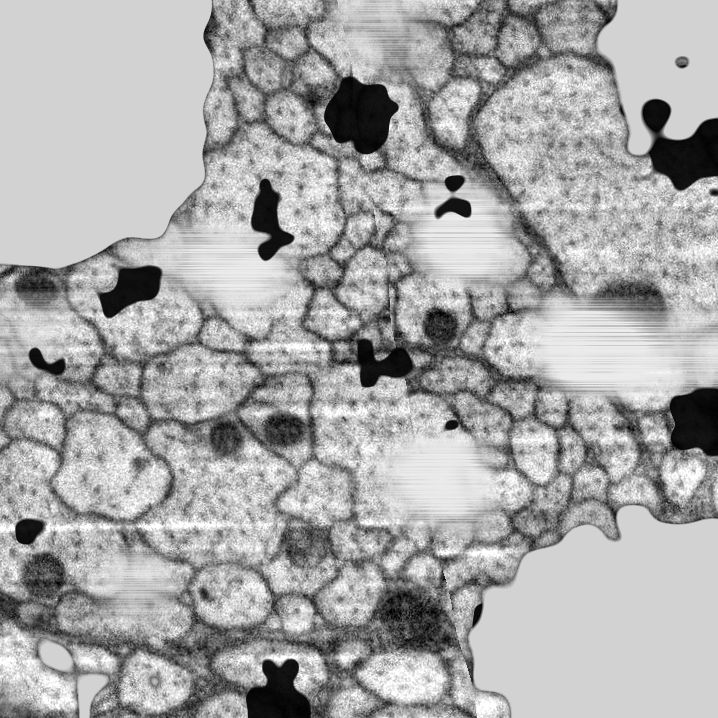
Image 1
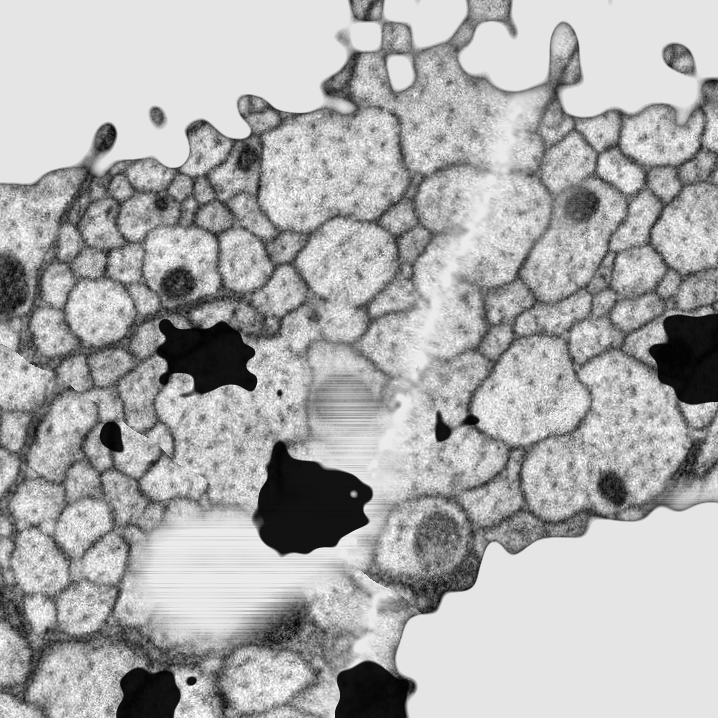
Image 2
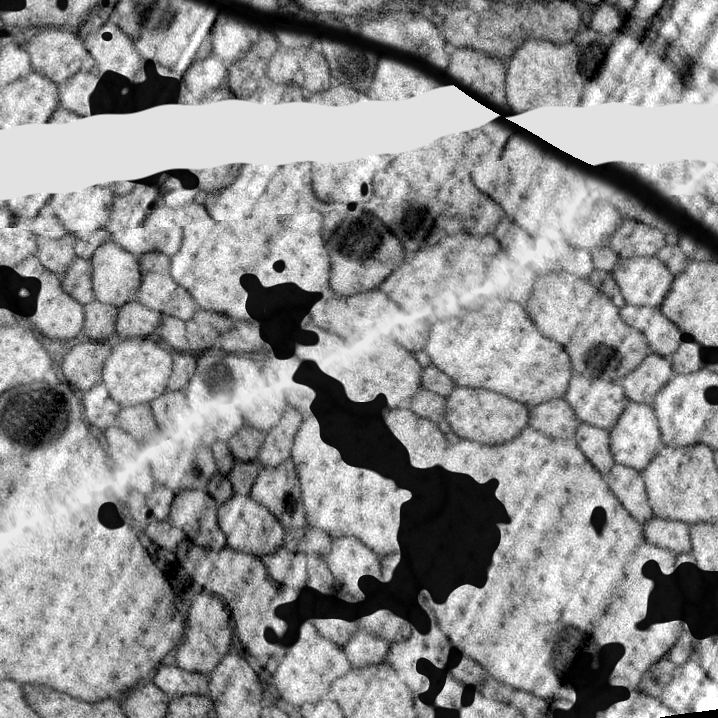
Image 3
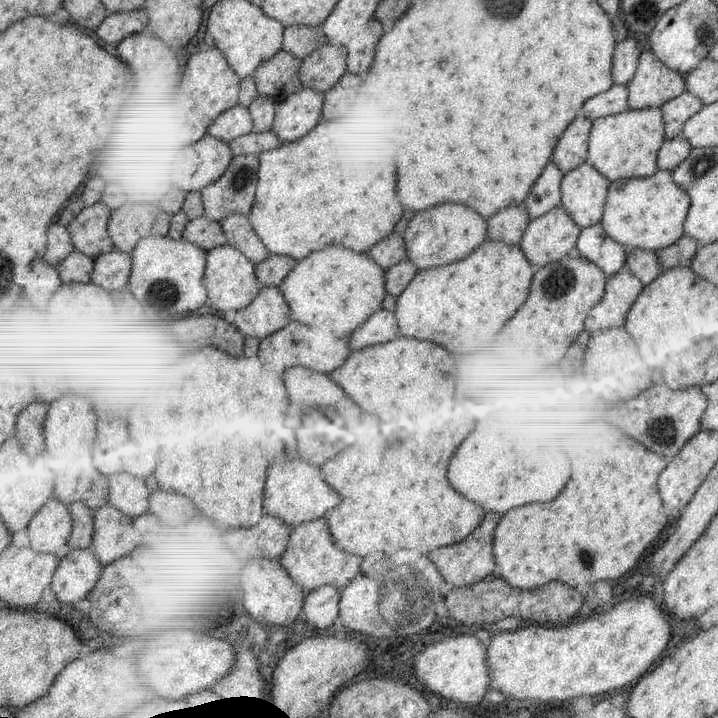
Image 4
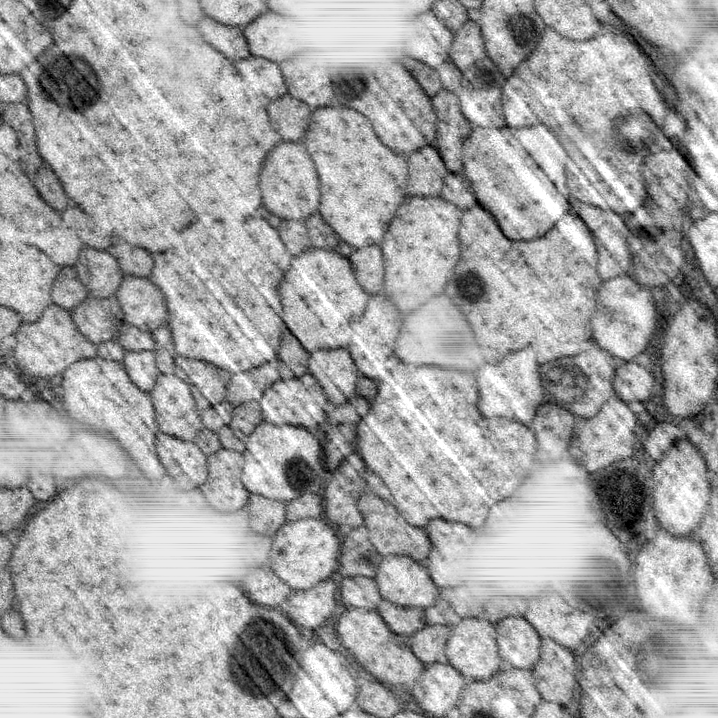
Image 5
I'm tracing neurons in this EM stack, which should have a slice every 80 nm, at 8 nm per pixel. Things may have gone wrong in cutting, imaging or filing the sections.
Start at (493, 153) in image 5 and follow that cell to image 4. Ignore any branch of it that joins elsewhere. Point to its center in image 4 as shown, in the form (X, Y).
(515, 458)

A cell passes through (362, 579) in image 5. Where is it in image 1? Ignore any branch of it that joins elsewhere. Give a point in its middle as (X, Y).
(549, 408)

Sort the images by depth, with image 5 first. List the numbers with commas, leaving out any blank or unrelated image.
5, 1, 3, 2, 4

